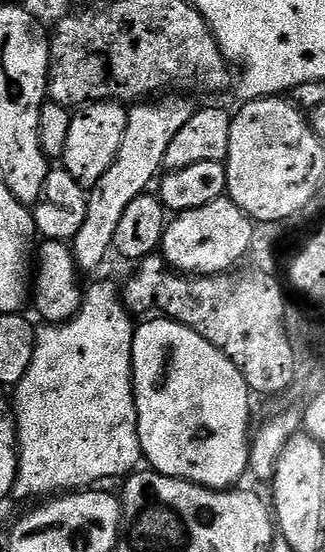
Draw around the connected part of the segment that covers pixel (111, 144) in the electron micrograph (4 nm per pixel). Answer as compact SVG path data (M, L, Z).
M97 100L82 105L72 115L61 164L82 188L90 190L101 178L101 174L105 174L105 170L113 166L117 150L121 150L121 138L125 138L127 114L128 109L120 101Z

